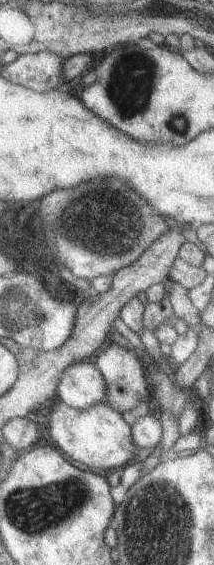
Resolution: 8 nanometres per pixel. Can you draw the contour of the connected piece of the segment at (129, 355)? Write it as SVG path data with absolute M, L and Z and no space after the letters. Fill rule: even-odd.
M112 344L92 361L103 374L106 383L105 399L118 411L131 411L141 401L151 402L149 381L141 365L140 353L126 351L119 345Z

